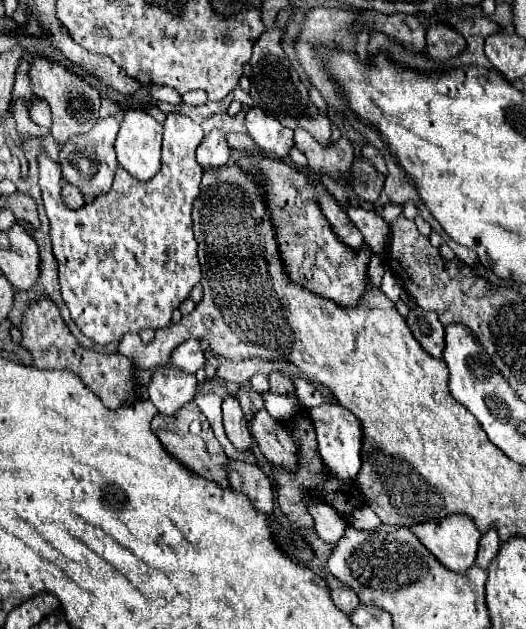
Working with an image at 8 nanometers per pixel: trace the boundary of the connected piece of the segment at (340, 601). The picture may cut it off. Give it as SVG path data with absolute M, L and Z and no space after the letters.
M340 587L340 589L330 589L330 599L334 601L334 605L342 611L342 613L350 613L354 609L354 605L358 605L358 597L356 597L356 591L350 589L350 587Z

